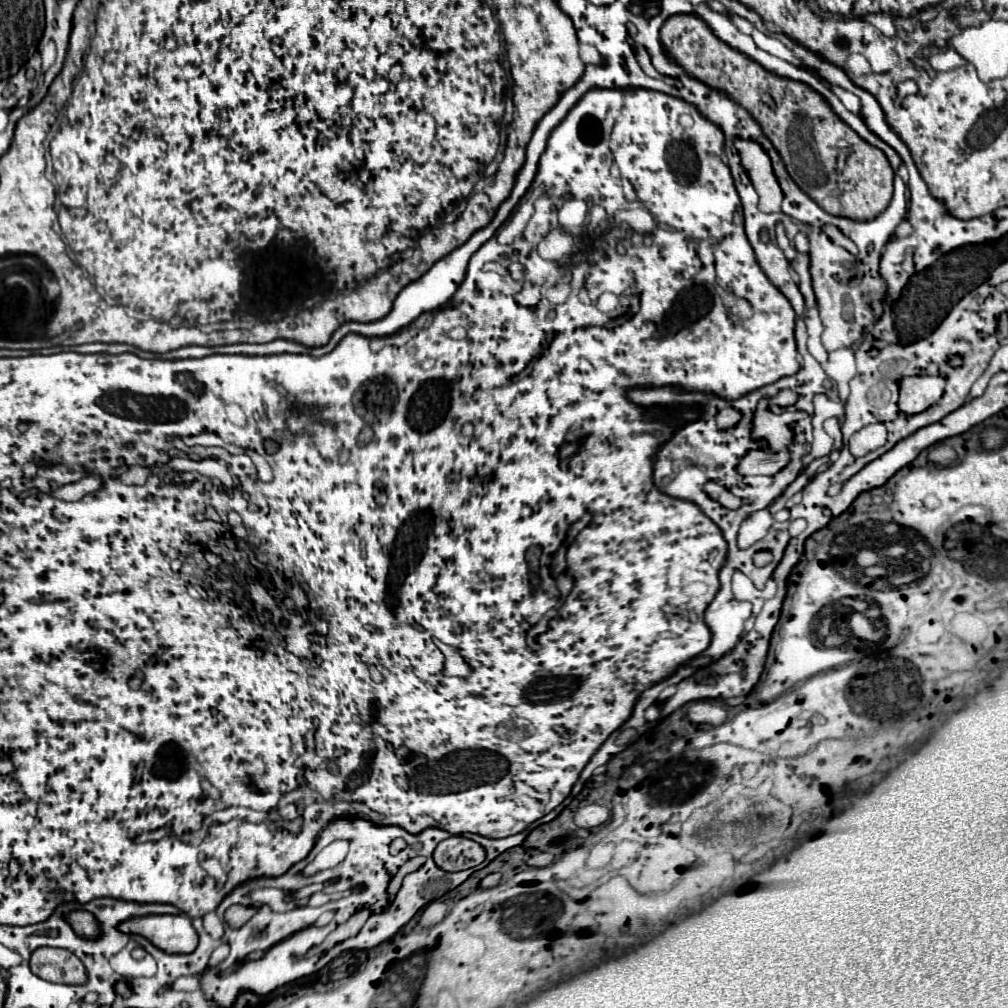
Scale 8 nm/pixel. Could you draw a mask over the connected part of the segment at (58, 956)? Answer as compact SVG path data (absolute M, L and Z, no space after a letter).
M40 947L30 957L30 969L34 975L64 985L84 985L88 975L84 963L66 949Z

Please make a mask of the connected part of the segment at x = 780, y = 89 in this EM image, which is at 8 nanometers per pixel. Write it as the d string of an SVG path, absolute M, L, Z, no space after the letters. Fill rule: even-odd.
M696 15L670 17L660 29L660 41L666 55L690 77L716 91L724 91L730 99L748 109L748 113L762 127L764 135L772 141L786 165L788 175L826 213L848 219L874 219L888 207L892 199L894 171L886 155L862 141L858 133L842 123L830 105L808 85L768 73L746 55L722 43ZM840 139L852 147L852 153L846 157L844 171L836 169L836 143Z

